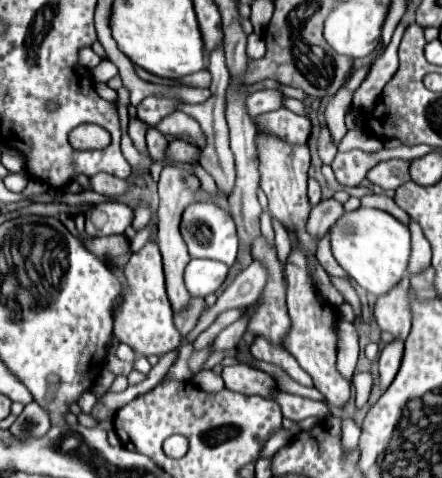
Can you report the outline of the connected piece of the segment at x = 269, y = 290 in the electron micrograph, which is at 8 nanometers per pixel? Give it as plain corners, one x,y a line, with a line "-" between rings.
264,237
256,241
252,249
252,257
264,261
264,265
268,267
270,279
264,293
260,295
262,305
250,317
248,331
254,331
256,335
264,335
270,341
280,345
280,339
288,333
288,327
290,327
290,317
286,311
286,287
282,283
282,267
276,257
276,251
266,245

